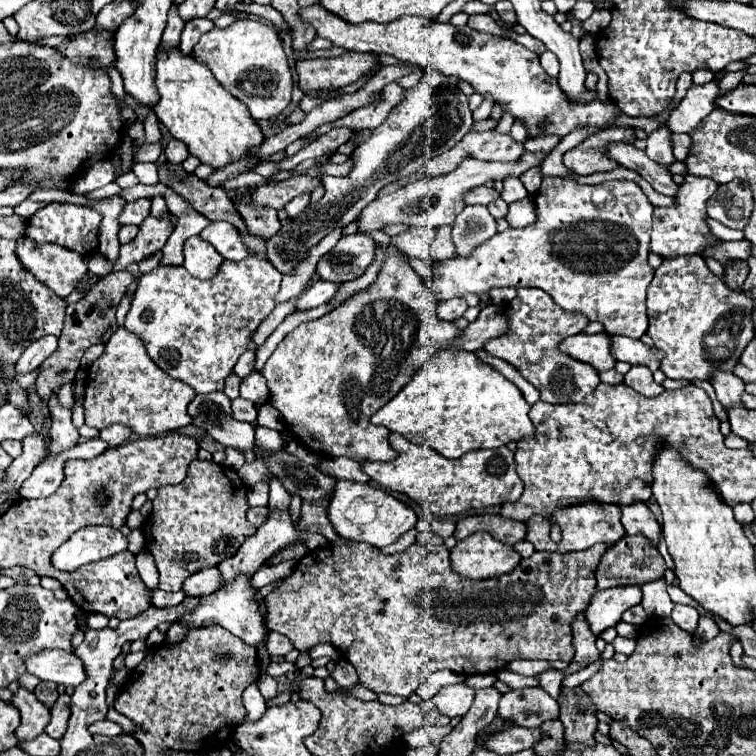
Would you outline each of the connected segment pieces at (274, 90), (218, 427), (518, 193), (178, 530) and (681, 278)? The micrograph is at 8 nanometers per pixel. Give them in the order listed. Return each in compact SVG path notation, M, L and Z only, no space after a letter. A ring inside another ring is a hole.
M252 18L234 20L228 28L212 28L194 46L196 62L206 64L214 78L238 100L242 100L254 120L276 118L292 100L292 72L282 50L282 40L274 26Z
M224 392L214 394L198 394L190 406L190 416L194 418L194 426L202 428L216 442L226 448L238 450L256 450L254 448L254 426L248 422L236 422L232 418L230 400Z
M508 178L508 180L504 180L504 192L502 192L502 200L504 200L504 202L512 204L512 202L522 200L522 198L526 198L526 196L528 196L528 192L526 192L524 184L522 184L518 178Z
M192 460L184 482L158 488L158 496L152 500L152 506L152 514L146 520L142 534L146 538L146 550L152 552L156 568L160 572L158 588L164 592L178 592L188 576L196 574L206 566L216 566L224 558L230 558L240 548L240 542L244 542L256 532L256 528L246 520L246 512L250 506L246 502L244 482L232 468L226 468L216 462Z
M702 256L664 258L648 286L648 336L666 352L660 370L674 380L708 380L714 370L732 372L742 350L754 338L754 300L734 292L714 276Z

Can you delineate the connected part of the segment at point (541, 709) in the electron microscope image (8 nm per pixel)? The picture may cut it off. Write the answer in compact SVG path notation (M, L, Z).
M542 688L510 690L500 700L500 718L526 728L540 728L546 720L560 716L558 702Z

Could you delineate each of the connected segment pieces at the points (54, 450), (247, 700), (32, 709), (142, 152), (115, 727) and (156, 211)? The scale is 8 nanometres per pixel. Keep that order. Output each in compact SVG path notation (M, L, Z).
M58 392L50 394L48 400L48 408L50 408L50 416L52 416L52 426L50 426L50 436L52 436L52 446L50 446L50 456L56 456L72 446L78 444L78 430L72 424L70 418L70 410L60 406L58 402Z
M258 682L250 684L246 690L244 690L244 706L246 706L247 716L245 722L255 722L260 719L260 716L264 714L266 710L266 700L262 698L260 690L258 690Z
M18 688L16 694L12 696L12 704L20 710L22 714L22 724L16 730L16 736L20 742L24 740L32 740L38 734L44 732L44 728L50 722L50 710L38 702L38 698L34 696L34 692L28 692L26 688Z
M156 142L156 144L142 144L140 150L138 150L138 152L134 154L134 158L132 158L130 170L132 170L134 164L138 164L138 162L156 162L156 160L160 158L160 154L162 154L162 142Z
M100 720L100 722L92 724L88 730L92 730L92 734L104 734L104 736L118 736L118 734L122 734L120 724L110 722L110 720Z
M157 196L152 199L150 215L154 218L161 218L169 213L163 197Z

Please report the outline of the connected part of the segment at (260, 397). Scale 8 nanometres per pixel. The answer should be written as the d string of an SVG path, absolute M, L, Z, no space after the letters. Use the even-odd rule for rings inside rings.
M252 372L248 378L242 380L242 384L240 384L240 396L252 400L254 404L264 402L264 398L268 398L266 380L260 376L260 372Z

